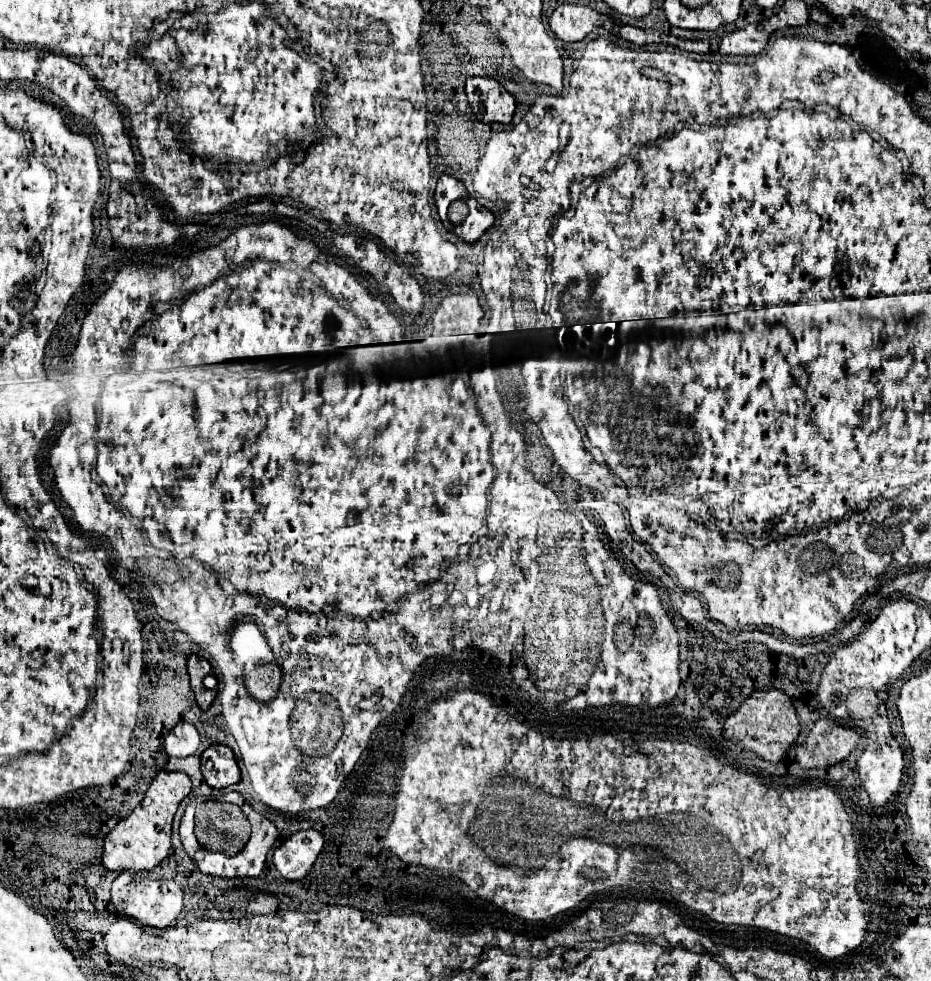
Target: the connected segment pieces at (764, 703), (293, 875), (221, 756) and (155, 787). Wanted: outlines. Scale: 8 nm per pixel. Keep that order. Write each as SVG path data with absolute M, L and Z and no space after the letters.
M764 689L764 691L752 693L736 709L736 713L726 719L722 735L724 735L724 739L728 739L732 743L742 743L746 749L756 753L760 759L776 765L786 757L792 743L798 739L800 721L798 721L798 715L796 715L790 699L782 691Z
M310 829L298 831L274 851L274 867L288 881L303 879L324 847L324 837Z
M212 745L202 753L202 775L214 789L224 789L240 781L240 767L230 747Z
M160 771L160 773L154 777L150 789L146 791L144 803L140 803L126 819L122 819L122 821L106 835L106 839L104 839L102 865L104 865L106 869L110 869L110 871L116 871L116 873L122 873L122 871L126 871L126 869L130 869L130 871L152 871L154 867L158 867L158 865L168 857L168 853L170 853L172 819L174 819L174 813L176 813L180 801L188 797L190 787L192 787L192 783L190 783L190 777L188 777L186 773L180 773L180 771Z

